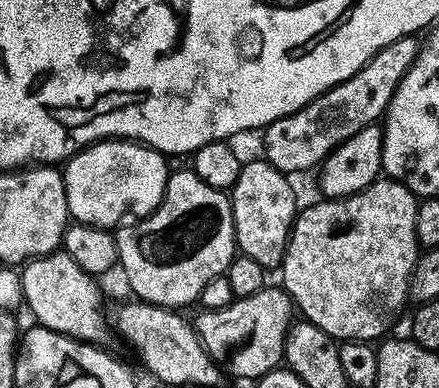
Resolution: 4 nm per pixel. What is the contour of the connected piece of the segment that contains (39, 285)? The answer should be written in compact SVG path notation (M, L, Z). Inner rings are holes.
M65 253L46 255L42 259L34 259L25 264L21 272L24 285L25 306L30 307L37 322L50 331L58 331L80 339L84 343L101 344L106 335L108 319L101 315L102 291L97 287L95 276L90 275L72 257Z

